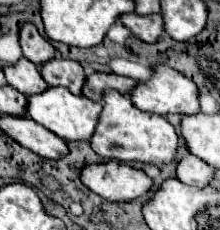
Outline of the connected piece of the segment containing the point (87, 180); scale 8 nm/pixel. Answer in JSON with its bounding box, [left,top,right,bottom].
[82,161,152,201]

